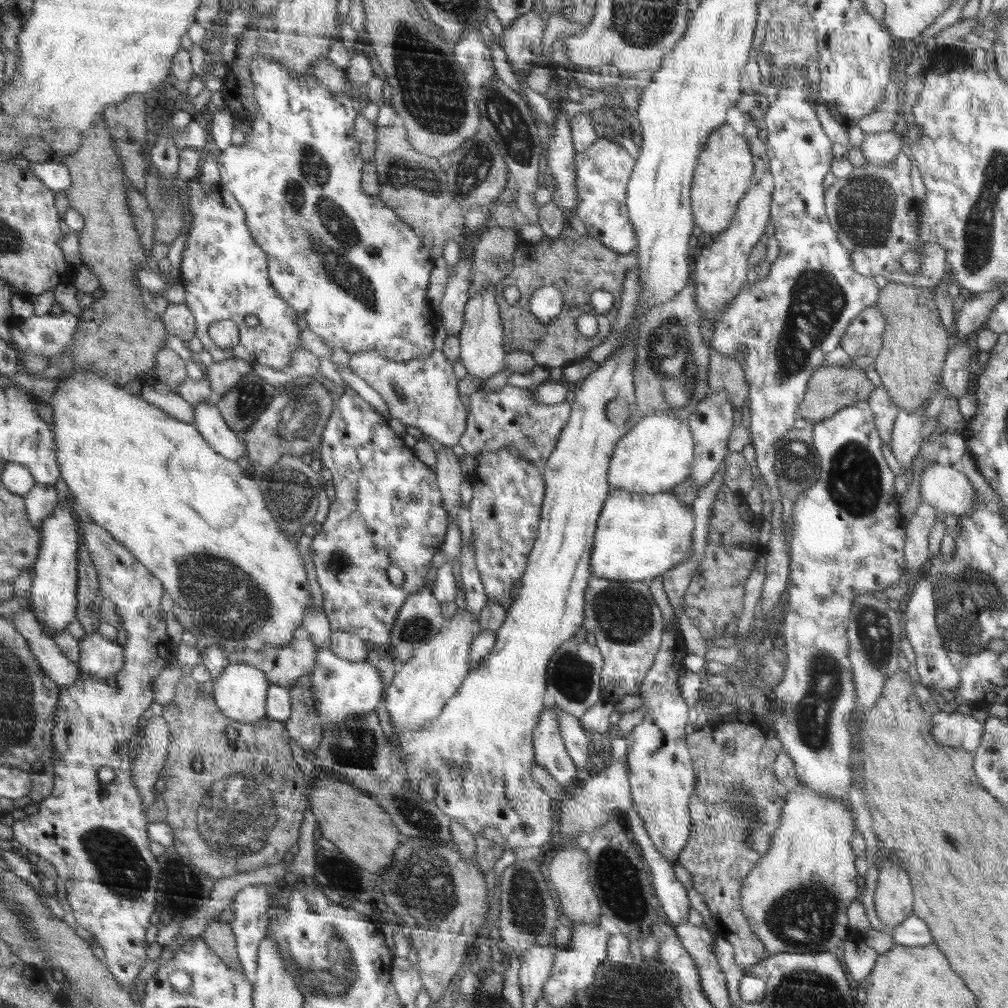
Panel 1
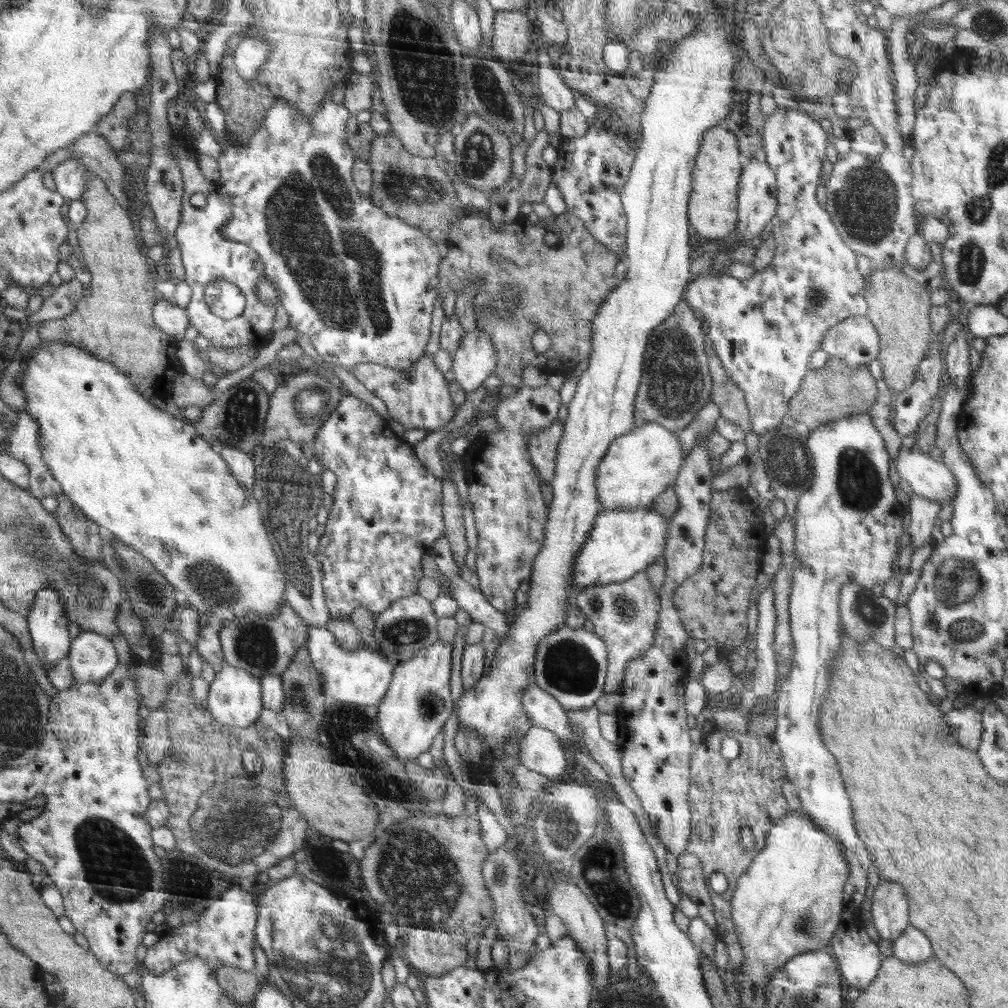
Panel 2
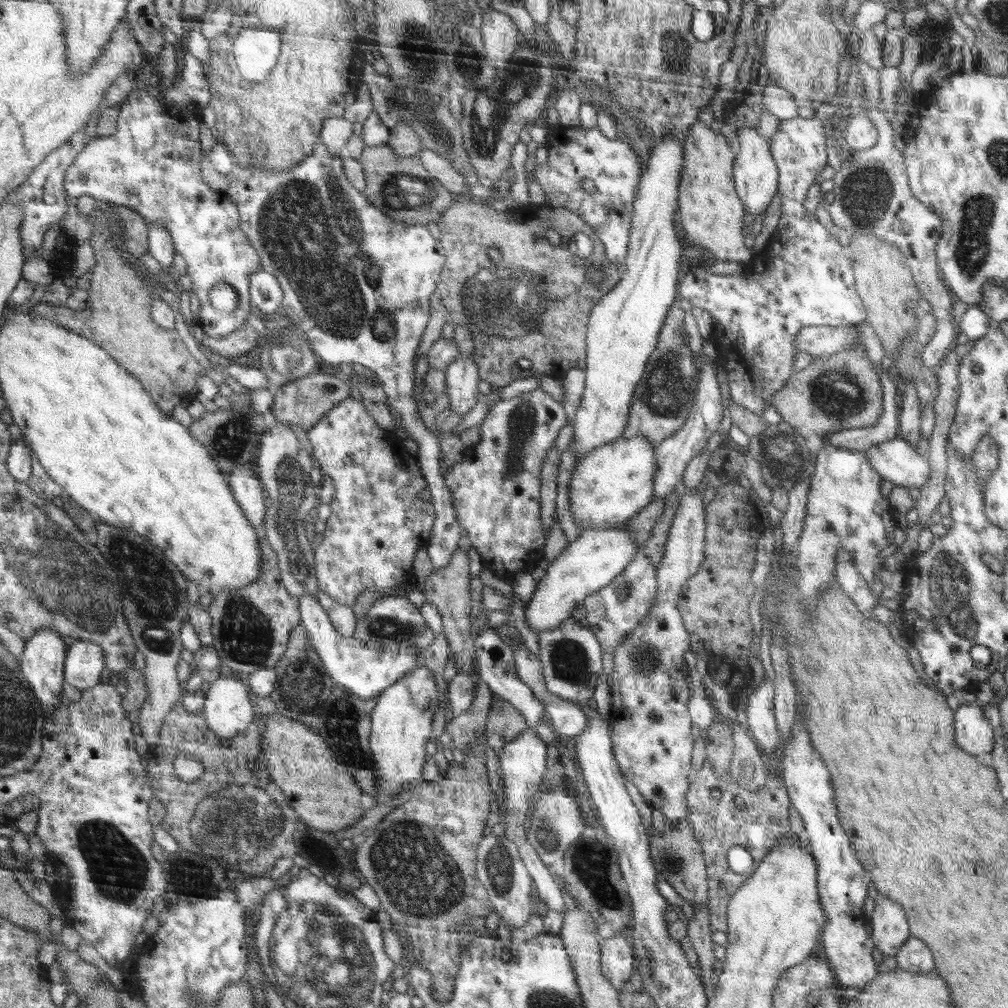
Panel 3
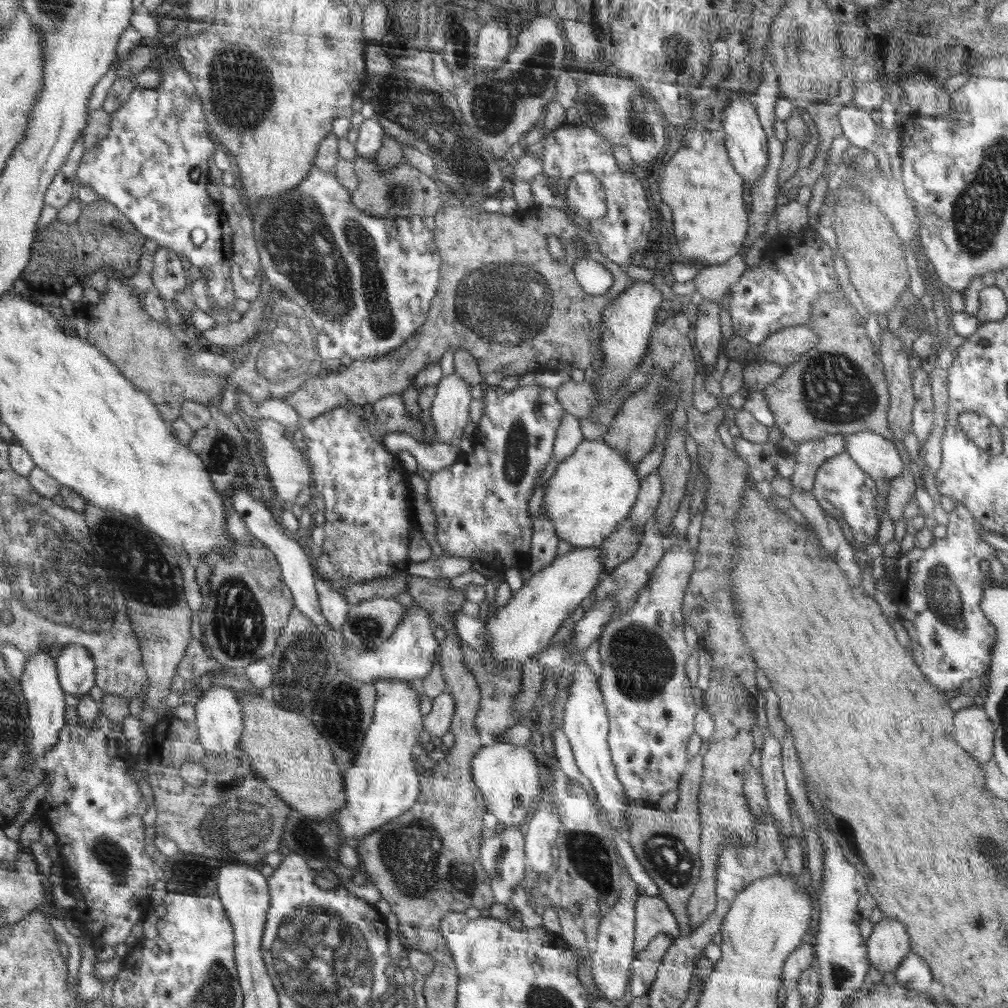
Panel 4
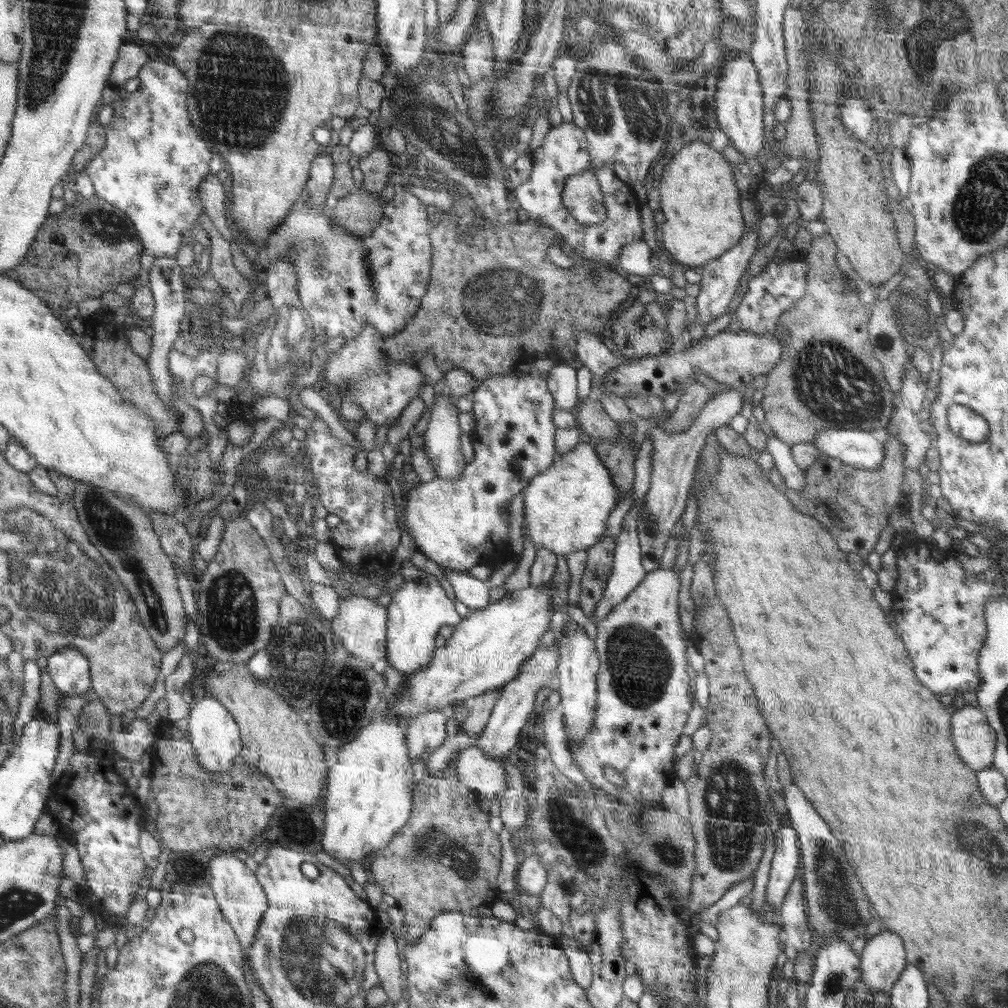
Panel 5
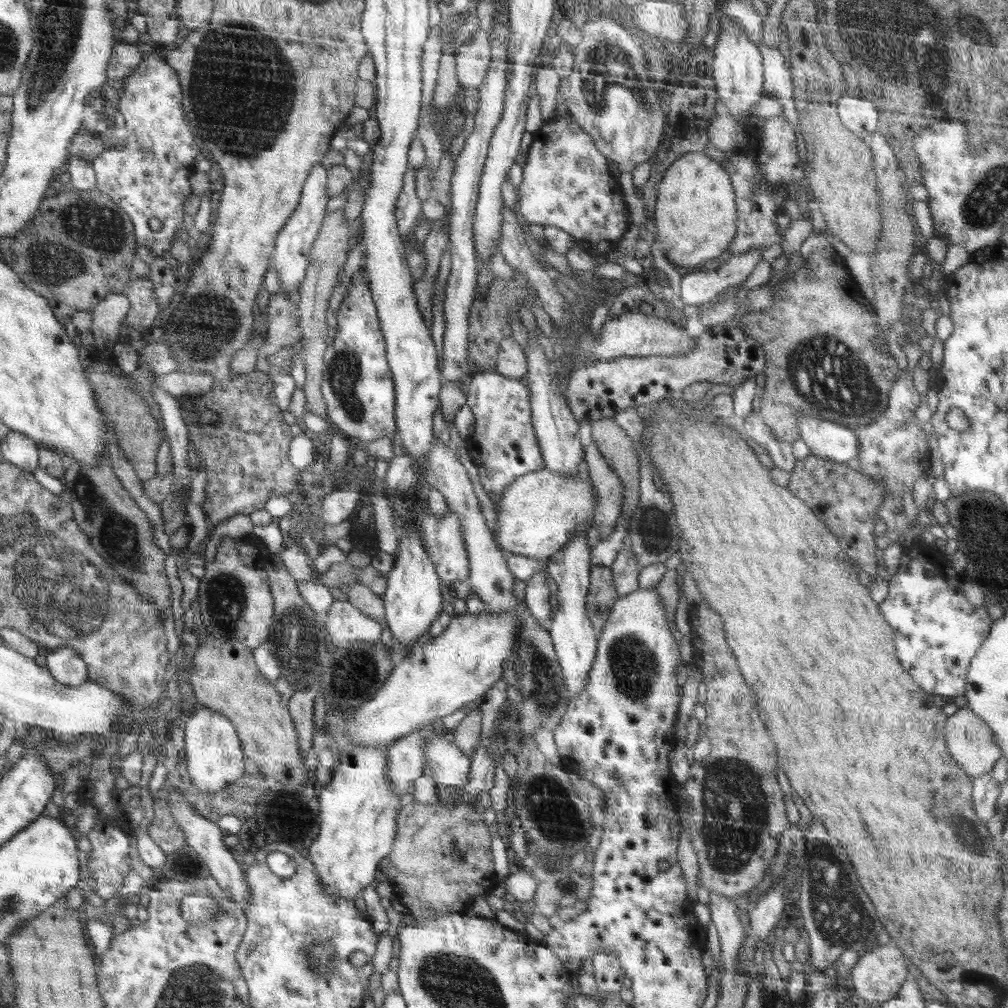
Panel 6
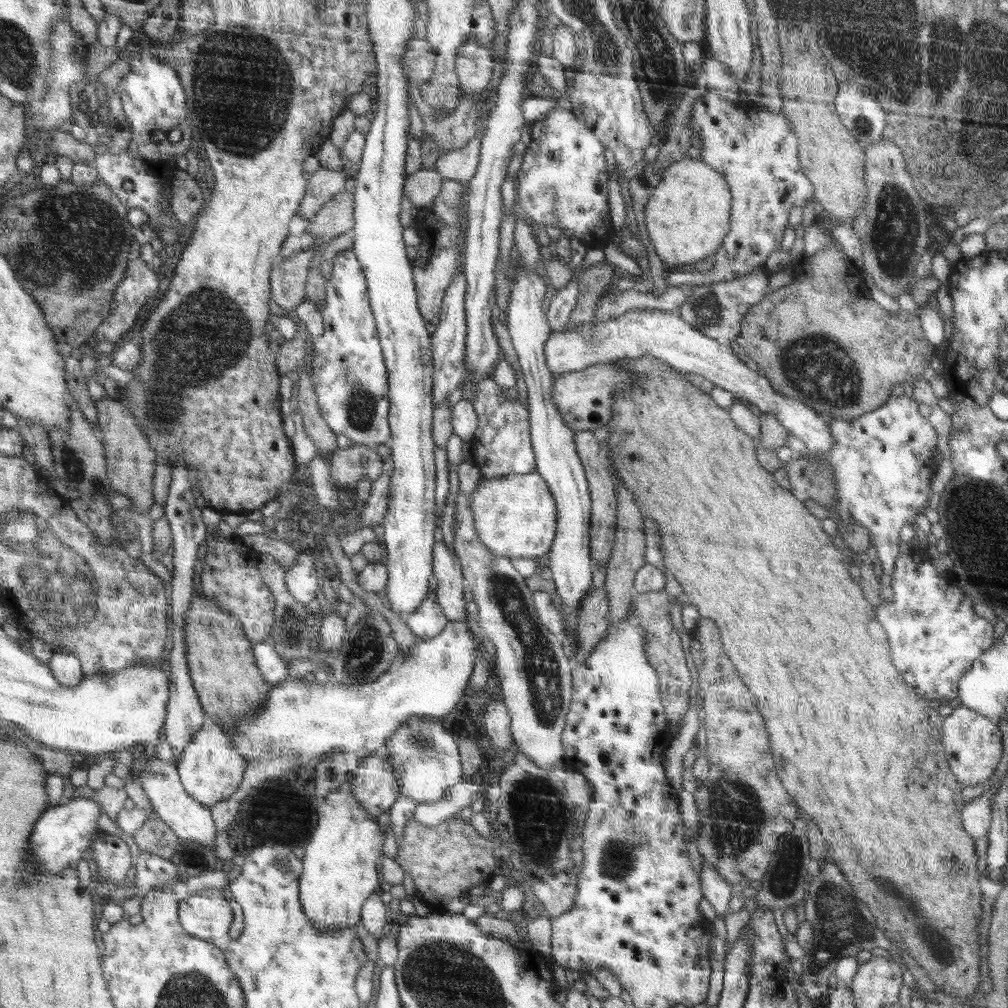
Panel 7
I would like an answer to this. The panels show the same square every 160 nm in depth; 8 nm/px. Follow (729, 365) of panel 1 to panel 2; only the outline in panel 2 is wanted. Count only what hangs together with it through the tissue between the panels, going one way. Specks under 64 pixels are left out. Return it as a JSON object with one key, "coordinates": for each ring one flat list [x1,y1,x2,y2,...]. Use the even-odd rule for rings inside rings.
{"coordinates":[[706,331,704,353,708,356,708,368,711,374,711,400,720,409,722,418,737,424,745,433,752,430,747,402,743,390,730,380,722,361,714,353,714,347]]}

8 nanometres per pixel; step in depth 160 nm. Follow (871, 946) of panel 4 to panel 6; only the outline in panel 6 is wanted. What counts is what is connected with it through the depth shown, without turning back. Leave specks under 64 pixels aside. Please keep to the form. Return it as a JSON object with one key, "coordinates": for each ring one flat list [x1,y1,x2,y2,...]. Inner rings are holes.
{"coordinates":[[893,943,861,956,848,977,853,992,868,1003,892,1000,906,981,908,957]]}

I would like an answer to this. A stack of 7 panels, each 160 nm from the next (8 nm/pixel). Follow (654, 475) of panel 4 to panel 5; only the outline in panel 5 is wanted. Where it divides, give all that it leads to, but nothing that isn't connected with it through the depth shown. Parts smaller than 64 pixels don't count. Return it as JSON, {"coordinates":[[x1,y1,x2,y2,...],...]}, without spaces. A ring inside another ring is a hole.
{"coordinates":[[637,504,637,506,631,507,631,509,626,513,621,533,616,539,617,545,615,546,616,550,614,552,614,562,613,562,613,570,610,578,608,578,608,582,606,584,606,589,602,594,602,599,598,602,598,605,595,608,594,617,592,617,592,623,597,626,600,624,614,606,618,605,620,602,623,602,630,592,633,592,641,583,644,577,646,577,646,572,642,567,641,560,641,546,638,538,638,531,636,530,636,520,638,520,638,511,640,507,643,505],[561,636,554,638,555,644,546,648,537,648,532,658,524,663,524,668,516,680,508,683,502,690,501,698,496,702,491,717,486,723,484,730,476,738,476,746,484,751,490,758,503,758,507,756,520,741,520,730,526,721,532,718,535,712,535,701,538,691,544,687,552,687,556,679,555,670,557,668,557,640]]}

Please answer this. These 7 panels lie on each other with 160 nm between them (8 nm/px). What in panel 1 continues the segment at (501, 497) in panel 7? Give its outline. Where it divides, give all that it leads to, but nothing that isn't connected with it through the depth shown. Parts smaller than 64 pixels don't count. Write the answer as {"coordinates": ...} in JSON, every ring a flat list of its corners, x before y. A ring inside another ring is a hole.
{"coordinates":[[658,412,643,416,634,428,618,442,614,456,611,458,610,468,607,472,611,488,621,488,636,494,658,494,668,491,676,484,687,480,692,463,694,462,694,441,688,424,688,416,680,419,673,412]]}

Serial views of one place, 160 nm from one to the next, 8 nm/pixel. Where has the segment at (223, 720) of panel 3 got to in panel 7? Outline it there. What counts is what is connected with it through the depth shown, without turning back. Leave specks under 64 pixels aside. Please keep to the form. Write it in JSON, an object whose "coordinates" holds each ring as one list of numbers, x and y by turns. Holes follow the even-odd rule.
{"coordinates":[[206,716,203,725,195,732,193,741,184,749,177,763,177,771,184,790,194,800,208,807,230,798,238,790,246,766,243,755,232,748,226,730,222,730,220,723,213,722]]}

